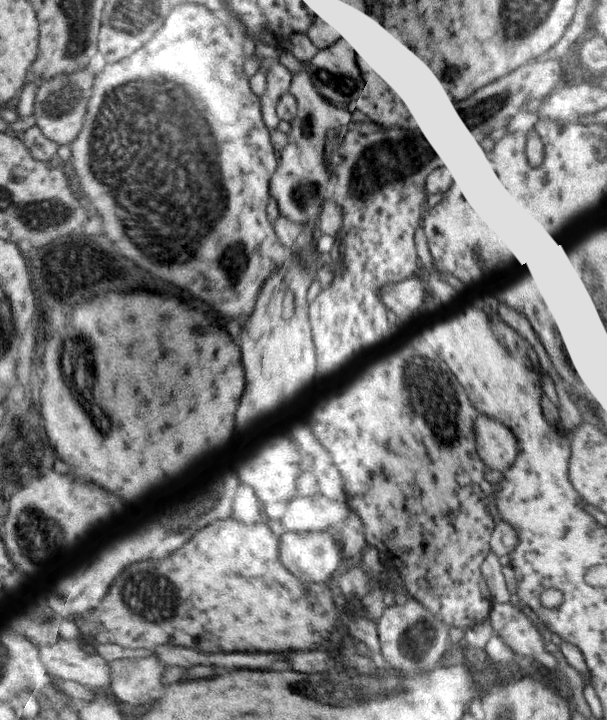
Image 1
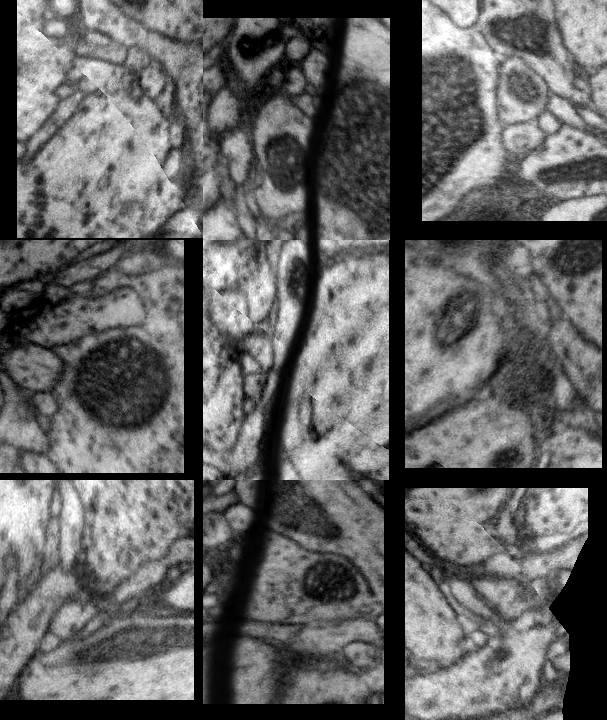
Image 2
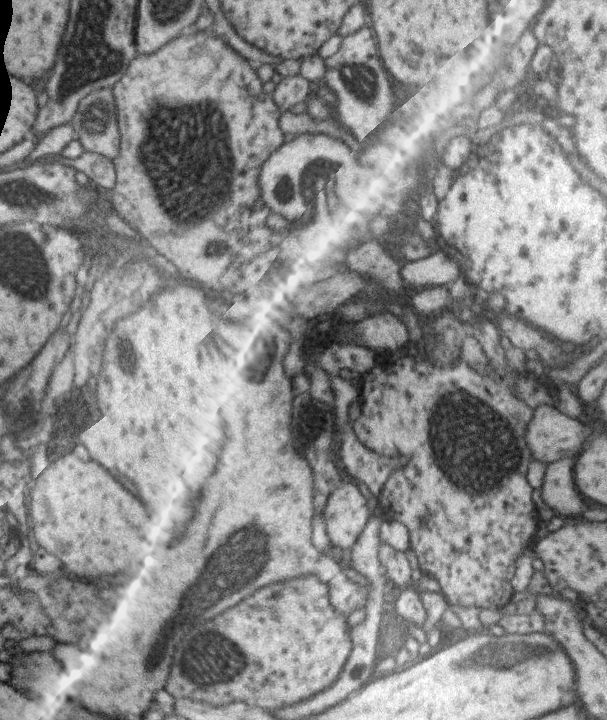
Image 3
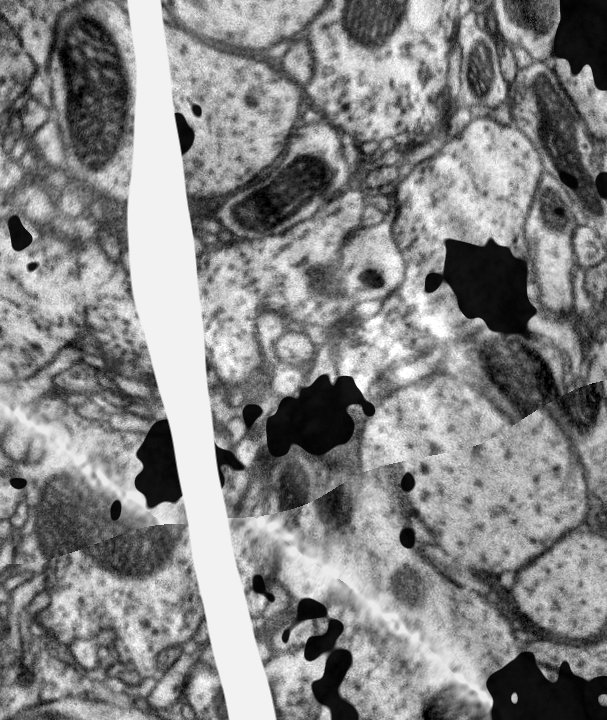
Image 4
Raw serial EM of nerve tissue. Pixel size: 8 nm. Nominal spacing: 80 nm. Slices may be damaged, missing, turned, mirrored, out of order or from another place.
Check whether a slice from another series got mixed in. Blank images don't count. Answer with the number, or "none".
none

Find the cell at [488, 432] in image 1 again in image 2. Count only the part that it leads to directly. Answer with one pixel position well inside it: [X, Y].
[31, 366]

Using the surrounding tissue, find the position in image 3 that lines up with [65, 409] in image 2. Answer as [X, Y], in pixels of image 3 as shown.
[514, 478]

